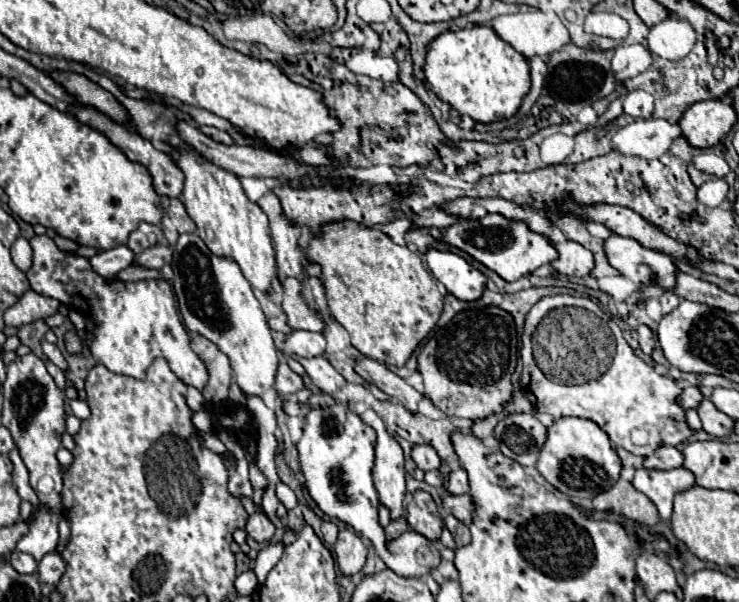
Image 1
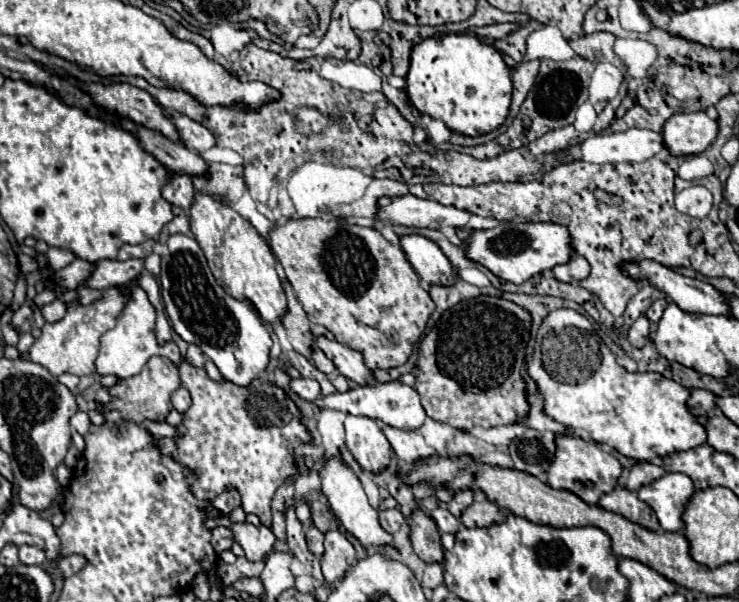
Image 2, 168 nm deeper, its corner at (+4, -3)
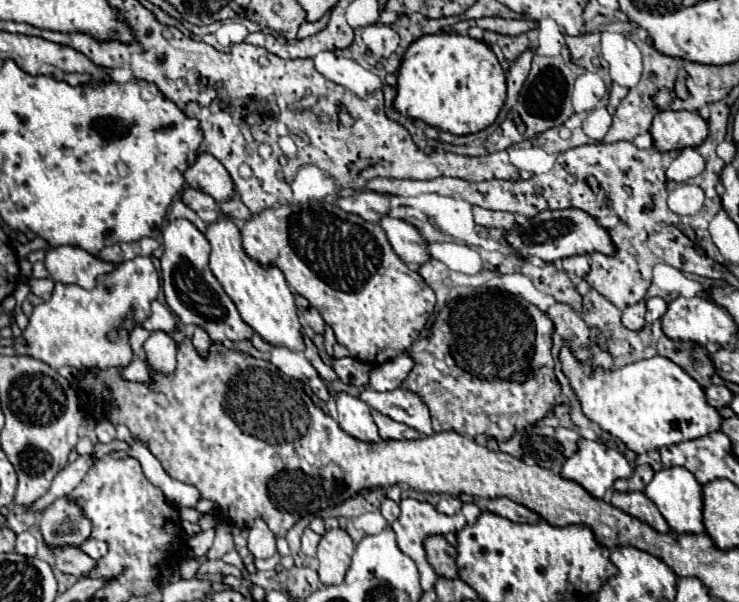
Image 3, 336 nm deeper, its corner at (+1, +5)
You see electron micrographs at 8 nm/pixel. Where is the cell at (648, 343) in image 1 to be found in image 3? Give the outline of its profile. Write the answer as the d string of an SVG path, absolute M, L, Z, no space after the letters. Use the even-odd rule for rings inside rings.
M639 302L639 304L633 304L633 306L627 306L623 310L623 324L629 328L629 330L641 330L643 324L645 324L645 304Z

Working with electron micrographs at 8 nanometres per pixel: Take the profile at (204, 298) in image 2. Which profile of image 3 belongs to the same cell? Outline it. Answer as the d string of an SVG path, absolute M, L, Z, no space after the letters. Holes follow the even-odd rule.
M173 220L163 230L163 256L161 256L161 272L163 272L163 292L167 298L167 306L181 318L183 324L195 324L207 330L211 342L223 340L247 340L253 336L251 326L247 326L231 298L225 294L213 272L209 270L209 242L207 238L189 222L189 220Z

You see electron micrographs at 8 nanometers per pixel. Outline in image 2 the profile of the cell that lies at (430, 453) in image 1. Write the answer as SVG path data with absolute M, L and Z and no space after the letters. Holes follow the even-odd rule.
M384 428L384 436L388 438L394 454L398 460L414 466L422 458L432 458L438 456L438 452L422 438L420 432L412 430L400 430L400 428Z

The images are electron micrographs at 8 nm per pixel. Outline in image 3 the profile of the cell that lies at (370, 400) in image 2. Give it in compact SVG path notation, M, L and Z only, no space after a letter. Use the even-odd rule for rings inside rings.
M363 390L361 400L367 402L371 408L379 410L381 414L389 416L395 422L403 422L419 434L433 434L429 410L423 404L423 400L411 392L411 390L391 390L391 392L375 392L375 390Z

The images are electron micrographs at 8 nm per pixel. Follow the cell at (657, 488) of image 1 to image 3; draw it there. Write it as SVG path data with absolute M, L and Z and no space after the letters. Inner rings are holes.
M683 468L659 470L653 476L653 480L647 484L645 494L647 494L647 498L651 498L651 502L655 502L655 506L659 508L659 512L663 514L663 518L667 520L671 530L675 530L679 534L683 534L683 532L685 534L703 534L705 532L701 484L695 480L695 476L689 470L683 470Z

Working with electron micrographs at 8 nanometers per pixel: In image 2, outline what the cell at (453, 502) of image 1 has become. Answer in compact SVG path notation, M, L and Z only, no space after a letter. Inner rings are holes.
M488 500L484 502L472 502L472 506L468 506L468 510L464 510L464 514L460 514L460 524L466 528L474 528L474 526L490 526L494 522L502 522L504 514L500 512L500 508Z

